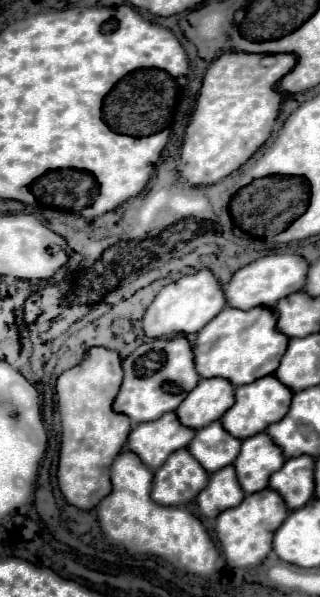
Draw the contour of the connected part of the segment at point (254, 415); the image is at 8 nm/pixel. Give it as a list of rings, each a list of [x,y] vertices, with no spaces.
[[[264,376],[264,378],[258,378],[256,382],[248,384],[248,386],[238,386],[236,388],[236,402],[234,406],[222,416],[222,424],[224,428],[244,440],[244,438],[250,438],[252,434],[258,434],[262,430],[266,430],[270,424],[278,422],[280,418],[286,416],[288,408],[290,408],[290,402],[292,402],[292,390],[288,386],[284,386],[276,376]]]

